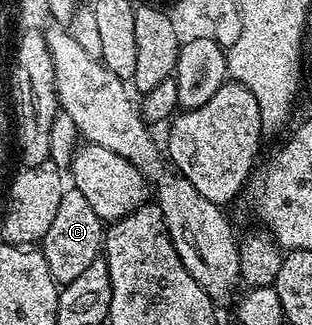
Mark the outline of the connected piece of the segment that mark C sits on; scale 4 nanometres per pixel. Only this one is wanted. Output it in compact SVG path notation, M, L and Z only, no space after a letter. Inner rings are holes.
M73 185L67 186L60 197L56 217L40 242L42 256L48 263L48 273L52 273L55 283L59 285L76 281L76 277L80 277L80 273L84 273L84 269L88 269L88 265L99 258L103 247L103 219L96 217L92 205L88 205L88 200L84 198L84 193L80 193Z

